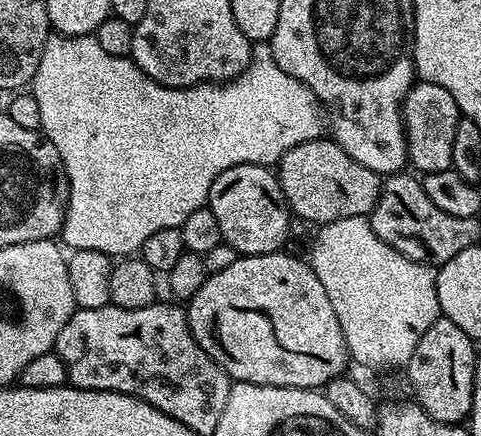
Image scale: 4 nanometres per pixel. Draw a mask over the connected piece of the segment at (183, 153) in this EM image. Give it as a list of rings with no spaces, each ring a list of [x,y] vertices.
[[[52,35],[44,45],[42,59],[38,63],[38,71],[30,82],[30,92],[34,95],[34,99],[38,99],[38,108],[42,110],[40,129],[44,136],[50,139],[50,143],[54,143],[54,147],[58,147],[58,155],[64,164],[64,173],[68,177],[68,210],[64,212],[62,238],[64,237],[65,242],[63,241],[63,244],[69,250],[102,251],[113,259],[123,259],[135,254],[142,247],[142,243],[146,243],[146,239],[150,239],[150,235],[154,235],[154,231],[179,229],[181,223],[186,219],[186,215],[190,215],[190,211],[198,211],[207,206],[210,187],[214,183],[214,179],[218,179],[218,175],[222,175],[222,171],[239,165],[275,166],[280,157],[286,155],[286,151],[290,151],[290,147],[298,147],[298,143],[313,141],[326,129],[326,117],[315,95],[301,81],[294,79],[294,75],[286,75],[286,71],[282,71],[282,67],[278,67],[271,48],[264,43],[257,44],[253,48],[252,61],[245,67],[244,72],[232,81],[175,89],[150,79],[150,75],[143,73],[134,64],[131,57],[106,55],[106,51],[102,51],[102,47],[94,35],[87,37]]]

